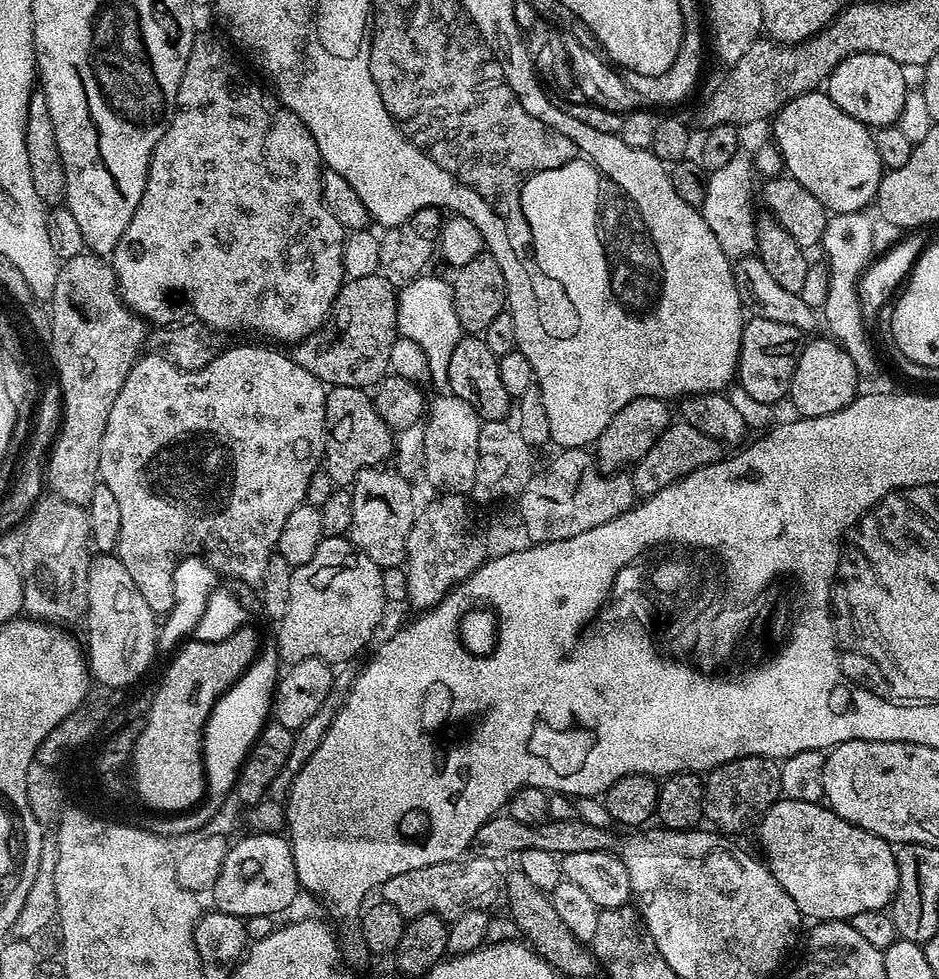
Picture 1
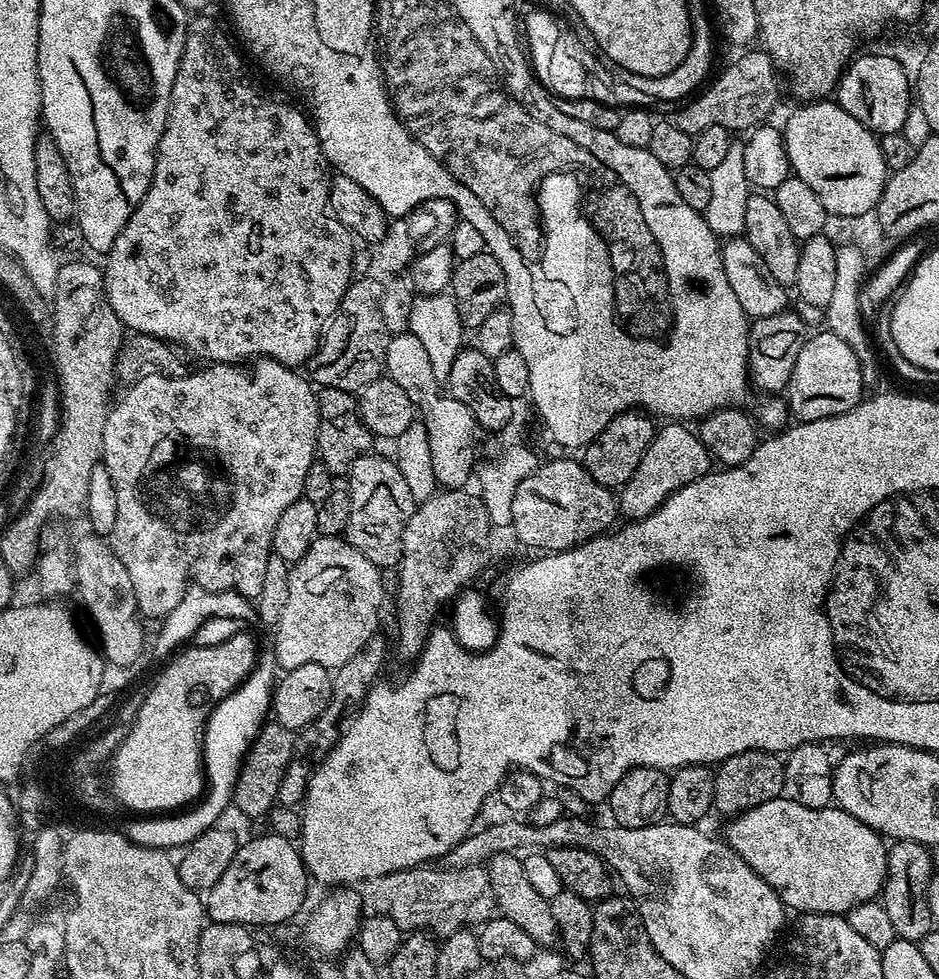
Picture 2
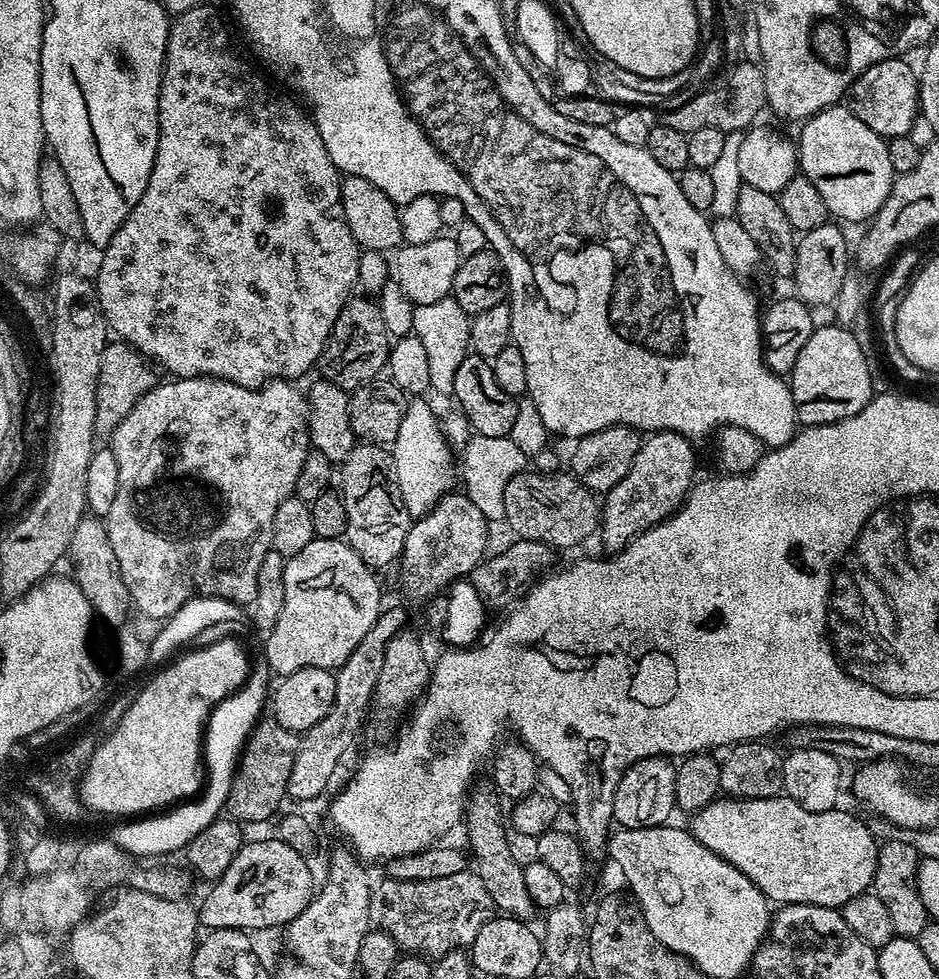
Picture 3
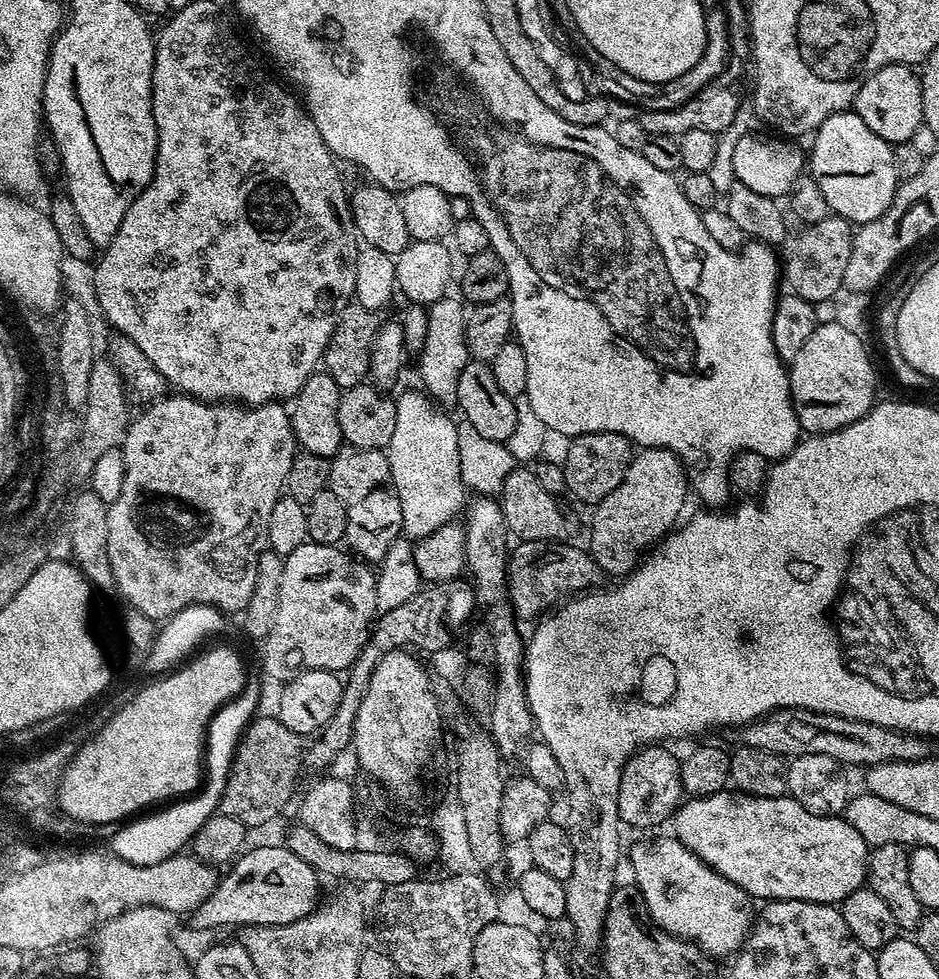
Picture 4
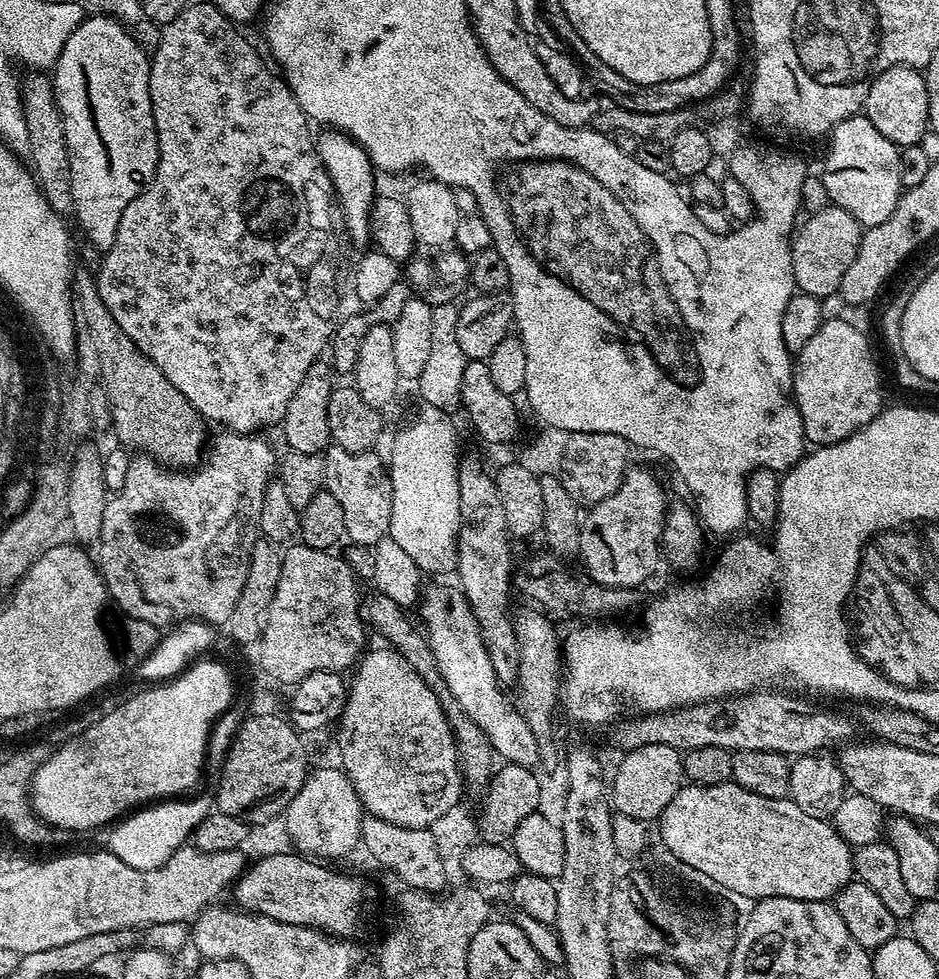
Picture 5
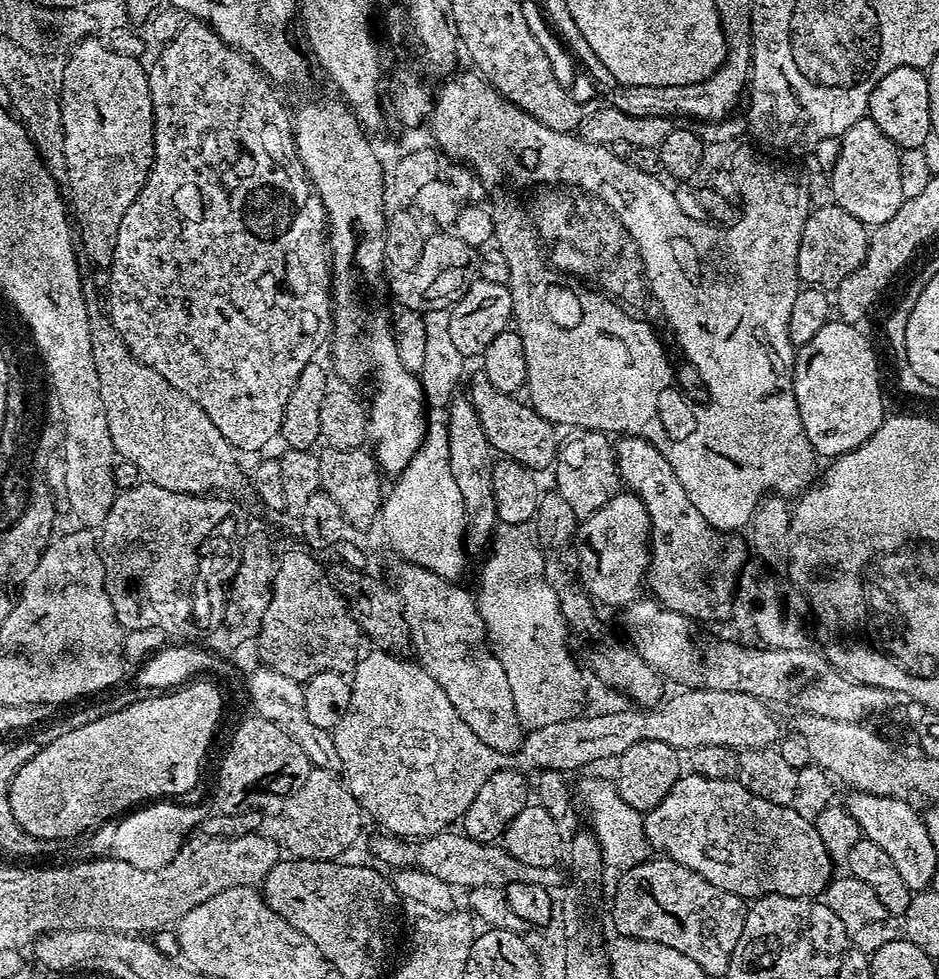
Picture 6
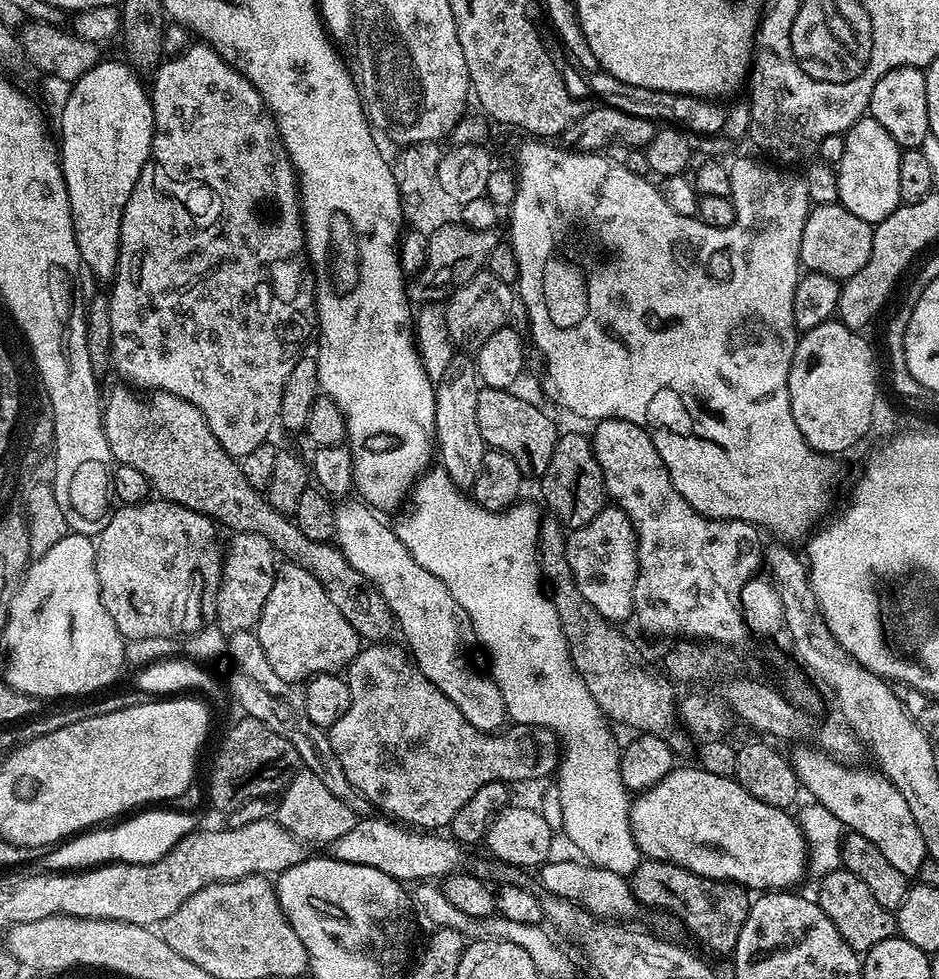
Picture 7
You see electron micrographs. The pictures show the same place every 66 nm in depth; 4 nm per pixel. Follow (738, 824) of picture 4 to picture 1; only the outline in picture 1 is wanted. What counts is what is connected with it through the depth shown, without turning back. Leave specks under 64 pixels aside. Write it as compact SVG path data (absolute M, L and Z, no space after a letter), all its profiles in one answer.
M781 798L771 804L760 817L760 844L764 847L768 869L778 878L778 886L794 898L801 917L809 921L846 920L866 910L885 910L891 905L898 890L898 862L893 845L870 834L842 818L823 803L794 801Z

